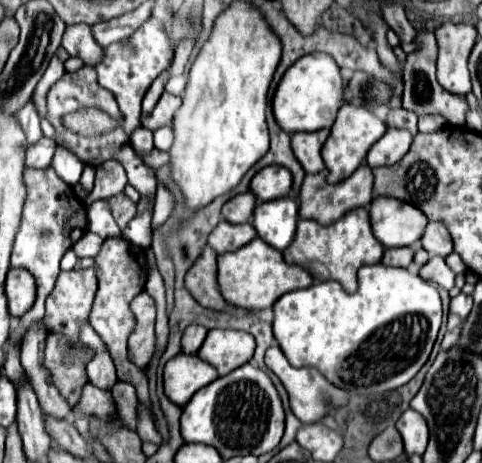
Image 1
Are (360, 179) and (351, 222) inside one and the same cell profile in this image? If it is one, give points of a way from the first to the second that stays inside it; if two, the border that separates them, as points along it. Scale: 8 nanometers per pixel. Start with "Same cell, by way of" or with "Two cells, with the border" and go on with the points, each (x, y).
Two cells, with the border (299, 218), (314, 220), (320, 225), (330, 226), (342, 215), (348, 213), (348, 211), (359, 209), (360, 207), (368, 209)

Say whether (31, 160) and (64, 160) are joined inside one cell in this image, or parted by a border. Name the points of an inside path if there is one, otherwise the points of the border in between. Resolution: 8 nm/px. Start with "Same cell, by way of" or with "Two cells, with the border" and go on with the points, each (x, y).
Two cells, with the border (51, 166), (51, 162), (55, 153), (55, 148), (57, 148), (57, 146)

